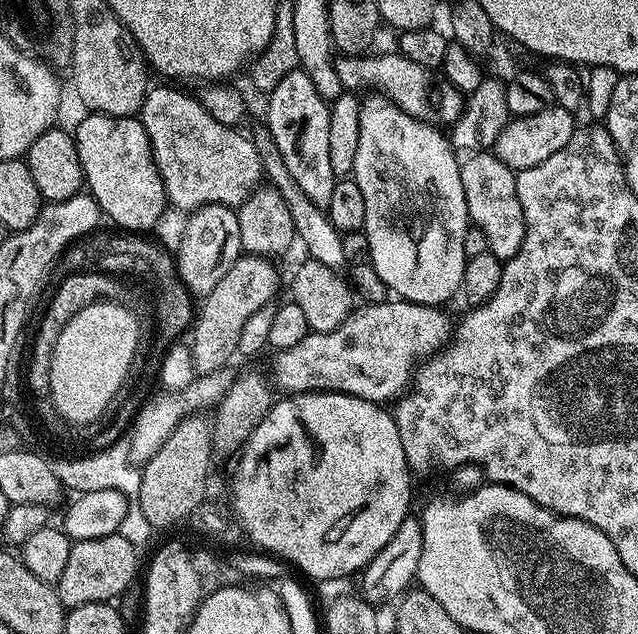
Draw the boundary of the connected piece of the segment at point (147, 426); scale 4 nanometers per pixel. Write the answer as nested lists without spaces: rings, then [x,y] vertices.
[[[227,369],[210,371],[207,375],[196,377],[184,391],[164,390],[162,392],[163,395],[155,395],[152,399],[150,396],[140,406],[129,428],[132,461],[136,465],[147,463],[149,457],[153,457],[153,453],[157,453],[157,449],[161,449],[161,445],[165,445],[169,433],[173,433],[173,429],[177,429],[179,423],[182,423],[188,417],[194,416],[196,413],[203,413],[206,407],[211,409],[219,404],[223,400],[224,393],[231,388],[233,382],[233,375],[230,375],[229,372],[230,370]]]

